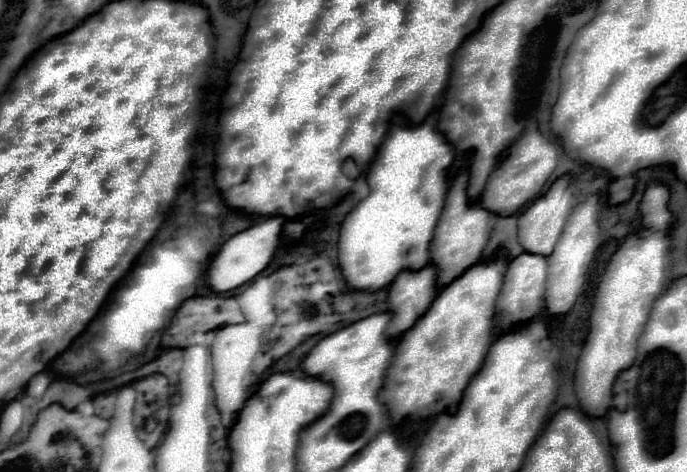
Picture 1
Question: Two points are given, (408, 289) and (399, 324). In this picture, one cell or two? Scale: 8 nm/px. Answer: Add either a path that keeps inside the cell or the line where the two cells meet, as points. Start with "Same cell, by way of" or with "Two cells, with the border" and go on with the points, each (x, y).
Same cell, by way of (397, 307)

